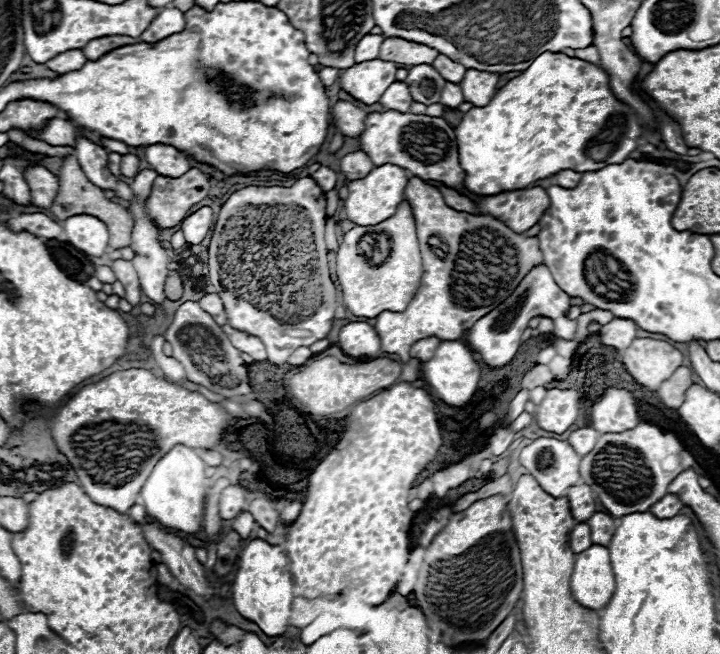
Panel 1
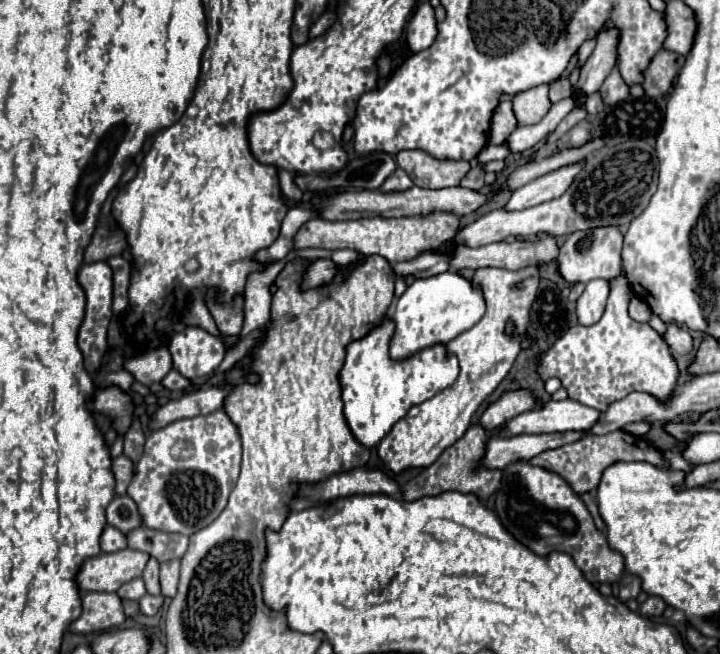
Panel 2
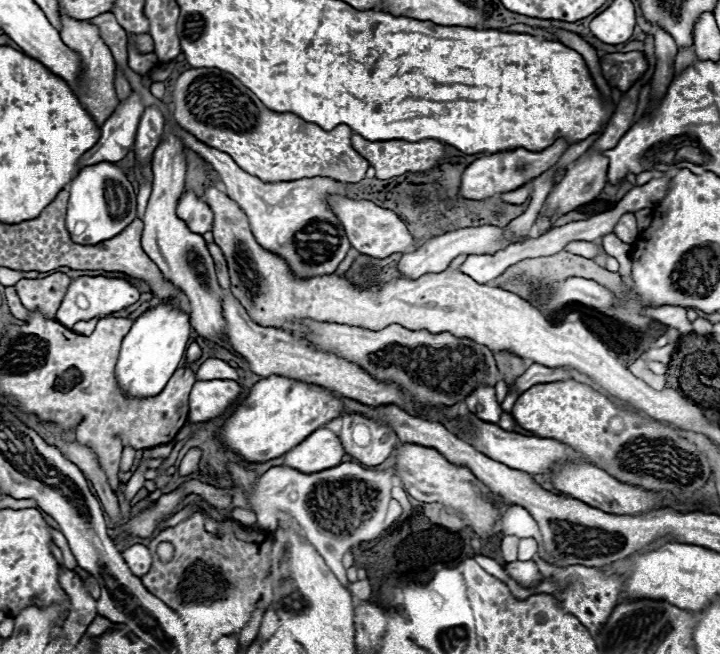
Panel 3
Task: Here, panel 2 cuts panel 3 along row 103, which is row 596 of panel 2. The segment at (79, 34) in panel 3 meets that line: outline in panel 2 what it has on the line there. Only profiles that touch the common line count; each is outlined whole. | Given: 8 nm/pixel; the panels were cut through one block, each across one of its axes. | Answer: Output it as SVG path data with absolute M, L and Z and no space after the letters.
M84 592L82 594L82 614L70 624L72 632L90 634L112 626L120 626L126 620L118 594L110 592Z

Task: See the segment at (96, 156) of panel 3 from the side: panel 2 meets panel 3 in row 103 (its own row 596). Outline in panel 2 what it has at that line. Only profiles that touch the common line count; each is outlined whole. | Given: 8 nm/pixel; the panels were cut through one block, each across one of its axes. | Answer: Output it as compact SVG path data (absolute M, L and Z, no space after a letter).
M134 578L130 582L126 582L124 586L120 586L118 596L120 598L128 598L128 600L140 600L146 594L146 586L142 578Z

